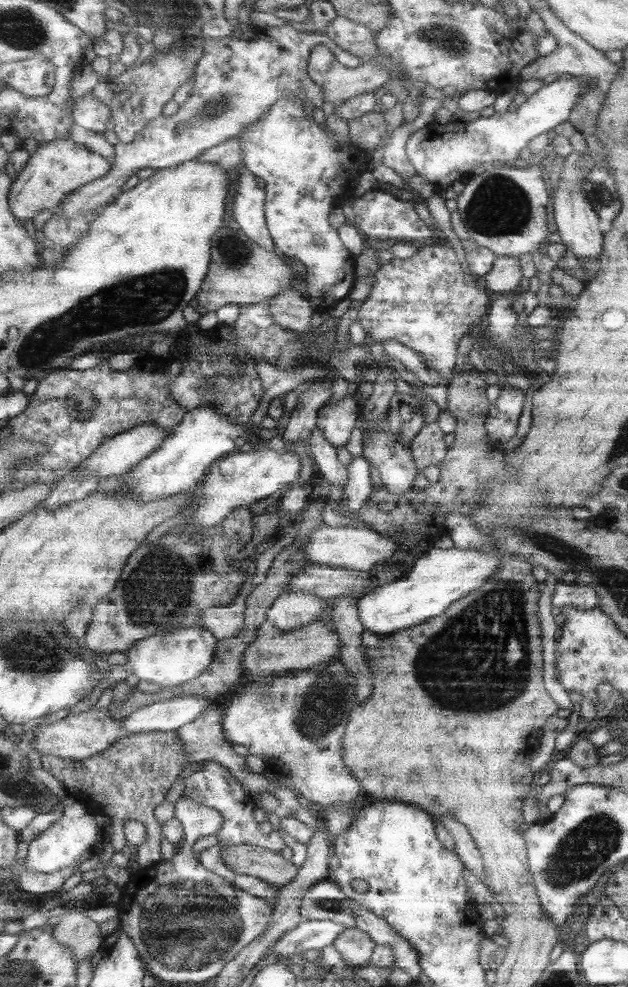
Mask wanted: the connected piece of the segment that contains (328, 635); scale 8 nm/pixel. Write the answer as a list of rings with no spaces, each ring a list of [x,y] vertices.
[[[266,620],[258,632],[258,640],[255,640],[244,654],[245,668],[247,675],[252,678],[271,678],[274,675],[286,674],[288,671],[332,664],[341,660],[342,647],[343,640],[338,630],[326,625],[322,620],[292,632],[281,630]]]

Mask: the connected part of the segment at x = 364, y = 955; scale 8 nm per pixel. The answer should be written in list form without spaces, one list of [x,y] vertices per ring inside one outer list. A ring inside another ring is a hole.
[[[357,926],[345,929],[334,946],[344,955],[345,962],[351,966],[370,967],[370,960],[379,944]]]

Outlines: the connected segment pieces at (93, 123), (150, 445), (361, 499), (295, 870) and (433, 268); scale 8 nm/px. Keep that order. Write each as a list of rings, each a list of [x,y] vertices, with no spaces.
[[[95,94],[80,98],[74,113],[74,118],[79,124],[96,131],[98,134],[104,134],[108,130],[108,120],[112,118],[111,106],[96,98]]]
[[[146,424],[123,432],[115,438],[108,439],[96,452],[85,460],[78,469],[83,475],[100,475],[104,477],[122,476],[128,474],[135,466],[154,454],[170,438],[172,430],[160,428],[158,424]]]
[[[365,455],[355,456],[349,467],[349,482],[345,488],[343,511],[356,516],[374,492],[373,464]]]
[[[228,845],[223,848],[223,857],[227,865],[238,874],[264,879],[280,890],[292,884],[300,874],[300,867],[284,858],[280,851],[254,845]]]
[[[446,242],[422,245],[410,258],[395,258],[392,263],[381,265],[374,275],[374,288],[370,297],[360,310],[359,322],[365,332],[377,343],[395,340],[410,347],[420,355],[431,372],[439,372],[449,386],[454,380],[460,342],[468,334],[470,324],[486,312],[488,304],[488,294],[478,288],[476,280],[470,274],[466,274],[452,245]]]

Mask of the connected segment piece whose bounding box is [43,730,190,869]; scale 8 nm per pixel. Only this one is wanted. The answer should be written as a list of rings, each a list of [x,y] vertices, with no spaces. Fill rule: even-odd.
[[[178,730],[172,732],[132,733],[117,742],[116,747],[106,753],[87,760],[66,759],[58,756],[45,756],[43,766],[70,788],[72,796],[78,796],[80,802],[98,805],[104,814],[116,822],[142,822],[148,830],[146,844],[137,849],[140,868],[152,867],[165,857],[162,855],[164,832],[162,823],[156,818],[156,808],[160,806],[178,782],[178,777],[186,765],[190,764],[190,755],[184,747],[184,740]]]

